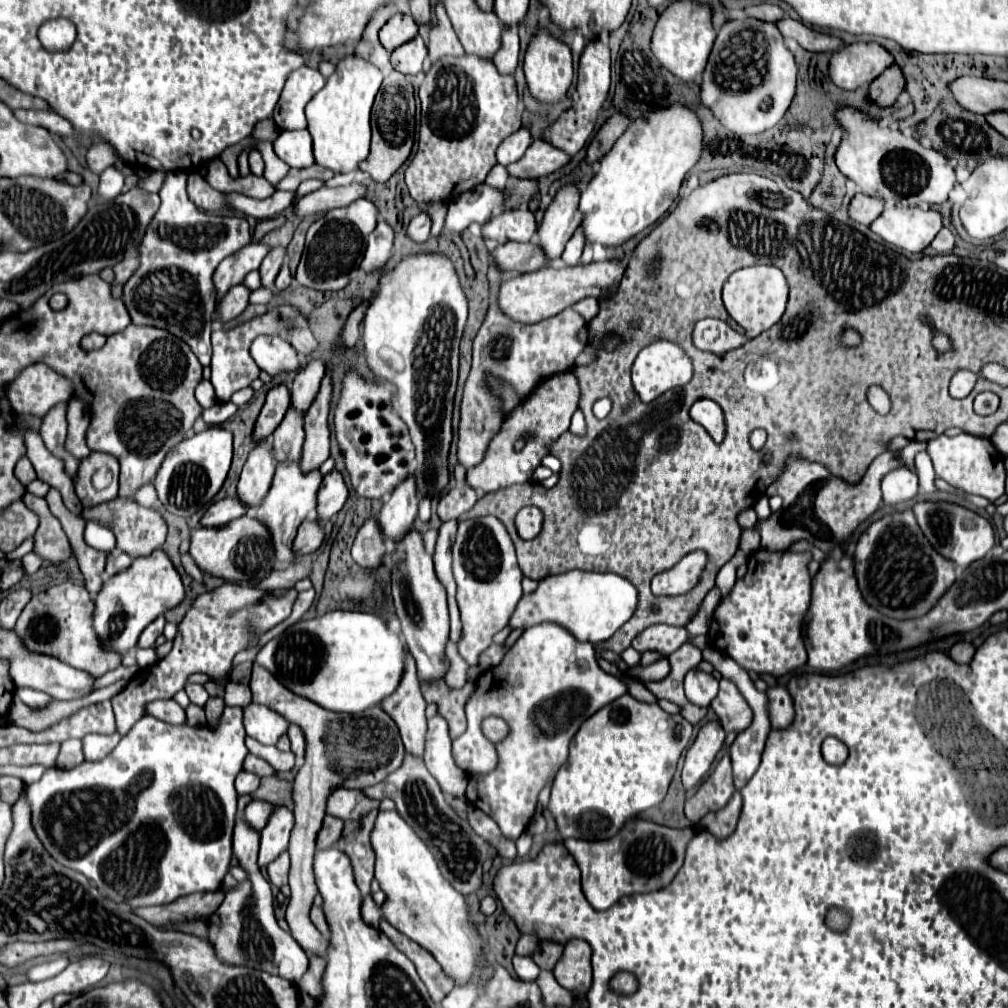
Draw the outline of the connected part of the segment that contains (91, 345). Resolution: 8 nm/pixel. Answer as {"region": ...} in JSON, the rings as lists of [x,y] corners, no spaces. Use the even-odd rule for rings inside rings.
{"region":[[[96,332],[84,336],[84,340],[82,340],[82,348],[84,350],[100,350],[104,344],[106,344],[106,336],[104,334],[96,334]]]}

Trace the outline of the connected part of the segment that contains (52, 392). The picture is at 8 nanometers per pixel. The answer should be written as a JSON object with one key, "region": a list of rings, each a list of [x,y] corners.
{"region":[[[46,364],[28,366],[18,380],[8,386],[8,398],[16,412],[34,412],[44,416],[60,402],[68,402],[72,396],[70,380],[52,372]]]}

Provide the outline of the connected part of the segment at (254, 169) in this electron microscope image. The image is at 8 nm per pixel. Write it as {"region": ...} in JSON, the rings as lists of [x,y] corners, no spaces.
{"region":[[[258,150],[250,152],[250,172],[258,174],[258,176],[262,176],[262,172],[264,172],[264,160]]]}

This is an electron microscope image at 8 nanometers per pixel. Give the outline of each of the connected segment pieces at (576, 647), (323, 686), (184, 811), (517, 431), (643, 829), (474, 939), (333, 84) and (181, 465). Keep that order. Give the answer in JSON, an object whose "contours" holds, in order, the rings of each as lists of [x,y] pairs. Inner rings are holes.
{"contours":[[[[556,622],[524,630],[500,666],[480,676],[472,700],[466,704],[478,712],[500,712],[510,726],[510,736],[496,744],[500,748],[496,772],[472,776],[466,798],[484,810],[506,838],[516,840],[526,830],[546,780],[566,762],[568,744],[580,724],[622,694],[626,694],[624,682],[598,666],[594,644],[576,640]]],[[[336,610],[286,628],[260,648],[256,664],[298,696],[328,710],[356,714],[380,706],[400,686],[406,668],[406,644],[376,614]]],[[[226,706],[224,716],[220,720],[220,726],[216,730],[210,730],[208,726],[192,728],[192,726],[172,726],[162,720],[156,720],[154,716],[144,716],[144,720],[136,722],[132,732],[120,740],[120,744],[102,760],[96,762],[82,762],[76,768],[62,770],[62,768],[48,768],[40,782],[34,782],[26,786],[26,802],[30,806],[32,816],[32,828],[48,854],[64,864],[66,868],[72,868],[80,874],[84,874],[88,880],[92,880],[102,894],[106,894],[114,902],[126,902],[128,906],[162,906],[178,900],[180,896],[188,896],[194,892],[212,892],[222,886],[226,868],[230,864],[230,848],[232,848],[232,828],[236,818],[236,788],[234,780],[238,772],[242,770],[242,762],[248,754],[248,748],[244,746],[244,710],[240,706]]],[[[572,372],[550,376],[546,382],[536,386],[536,392],[528,400],[524,400],[520,406],[516,406],[504,420],[502,430],[494,436],[484,460],[468,470],[466,482],[482,492],[496,492],[498,488],[506,488],[512,484],[524,484],[532,478],[532,470],[540,466],[542,458],[550,454],[552,442],[556,442],[570,426],[570,418],[578,408],[578,382],[572,376]],[[522,436],[528,436],[528,442],[522,450],[514,448],[514,442]]],[[[630,820],[612,840],[584,842],[576,838],[564,840],[582,872],[582,890],[594,910],[608,910],[630,892],[654,892],[672,882],[684,862],[684,848],[694,836],[694,828],[666,828],[648,820]]],[[[396,810],[378,814],[370,840],[376,852],[376,878],[386,894],[386,902],[382,904],[384,918],[404,936],[428,950],[454,986],[472,982],[474,972],[480,970],[478,994],[482,994],[492,978],[494,958],[490,958],[488,938],[480,932],[478,924],[470,920],[466,896],[442,876],[428,846]]],[[[346,56],[338,62],[336,72],[326,80],[326,86],[308,102],[308,132],[314,140],[314,158],[318,166],[324,166],[334,174],[344,174],[356,170],[368,156],[370,110],[382,78],[382,72],[372,68],[372,64],[358,60],[356,56]]],[[[210,426],[204,432],[182,440],[176,448],[172,448],[166,454],[154,478],[160,502],[168,512],[178,514],[182,518],[190,518],[194,512],[206,508],[218,494],[230,470],[230,462],[232,462],[232,432],[222,426]]]]}

